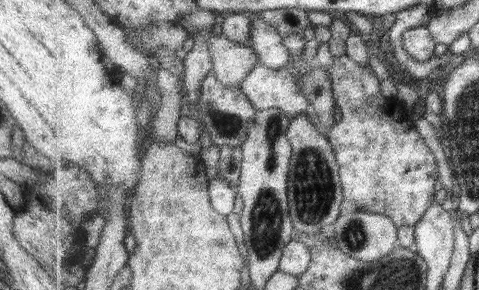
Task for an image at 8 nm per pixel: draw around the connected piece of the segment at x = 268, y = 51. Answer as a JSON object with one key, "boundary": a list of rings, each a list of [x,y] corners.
{"boundary":[[[263,17],[252,20],[252,47],[260,62],[267,68],[285,69],[293,61],[290,50],[284,45],[279,31]]]}

